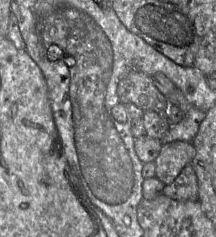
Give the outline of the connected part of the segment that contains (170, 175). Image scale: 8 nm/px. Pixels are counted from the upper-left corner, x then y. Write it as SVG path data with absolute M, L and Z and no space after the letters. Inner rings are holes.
M177 140L163 145L154 162L156 177L170 185L187 165L191 165L194 156L195 148L191 142Z

